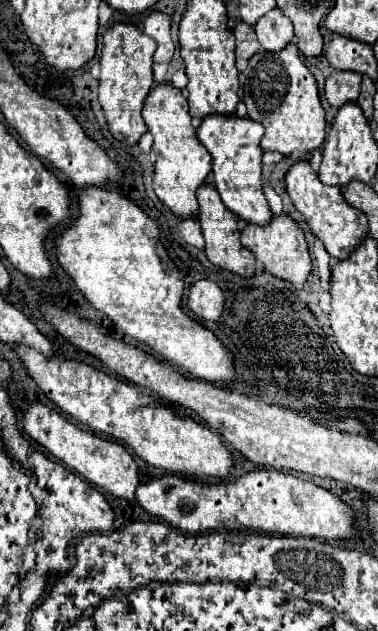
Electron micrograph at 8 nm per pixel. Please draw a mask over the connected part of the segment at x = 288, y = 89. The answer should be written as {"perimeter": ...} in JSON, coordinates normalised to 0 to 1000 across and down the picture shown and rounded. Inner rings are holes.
{"perimeter":[[[765,70],[733,86],[680,82],[653,111],[638,117],[638,158],[653,168],[659,187],[701,200],[690,235],[770,247],[770,241],[828,241],[860,225],[860,174],[844,158],[844,143],[828,117],[812,111],[780,70]]]}

